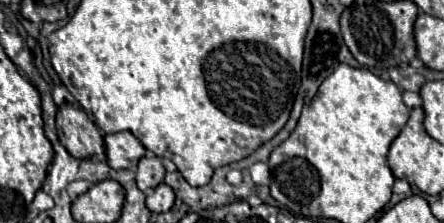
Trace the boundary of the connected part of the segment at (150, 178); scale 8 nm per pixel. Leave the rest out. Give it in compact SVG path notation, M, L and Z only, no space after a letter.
M157 156L151 158L143 158L139 160L139 168L137 168L137 186L147 192L151 188L157 188L163 182L165 176L165 168L161 164L161 160Z

